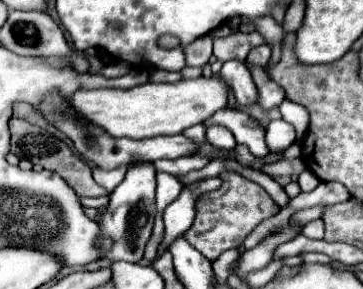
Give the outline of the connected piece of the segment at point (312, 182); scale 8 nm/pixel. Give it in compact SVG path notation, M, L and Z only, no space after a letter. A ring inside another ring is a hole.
M305 169L305 171L299 175L299 185L301 185L301 191L313 191L313 189L319 185L319 179L317 179L309 169Z

